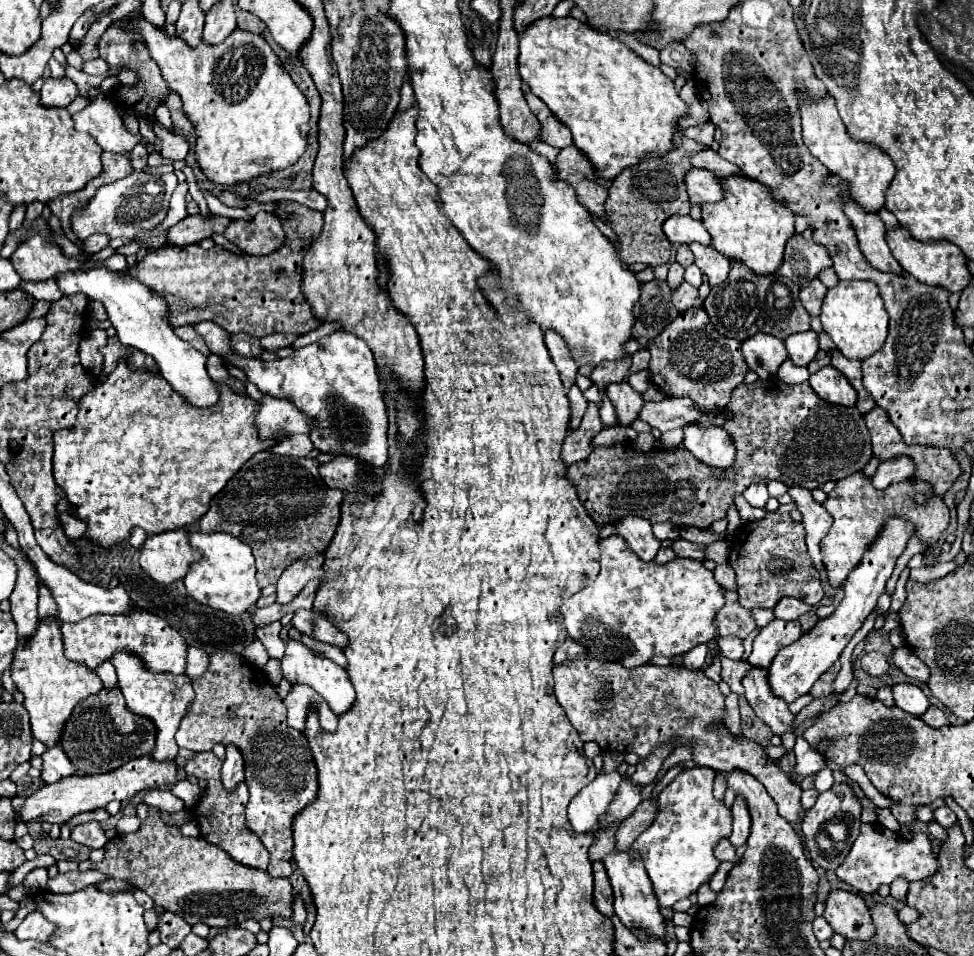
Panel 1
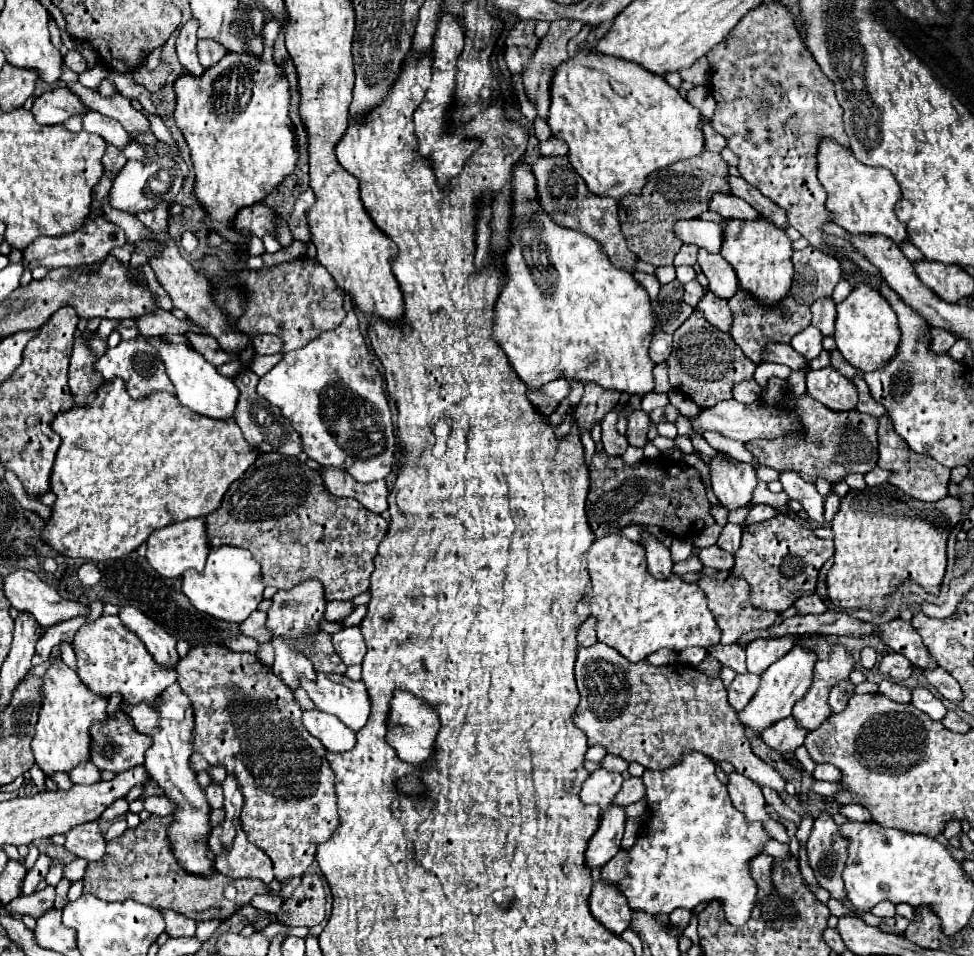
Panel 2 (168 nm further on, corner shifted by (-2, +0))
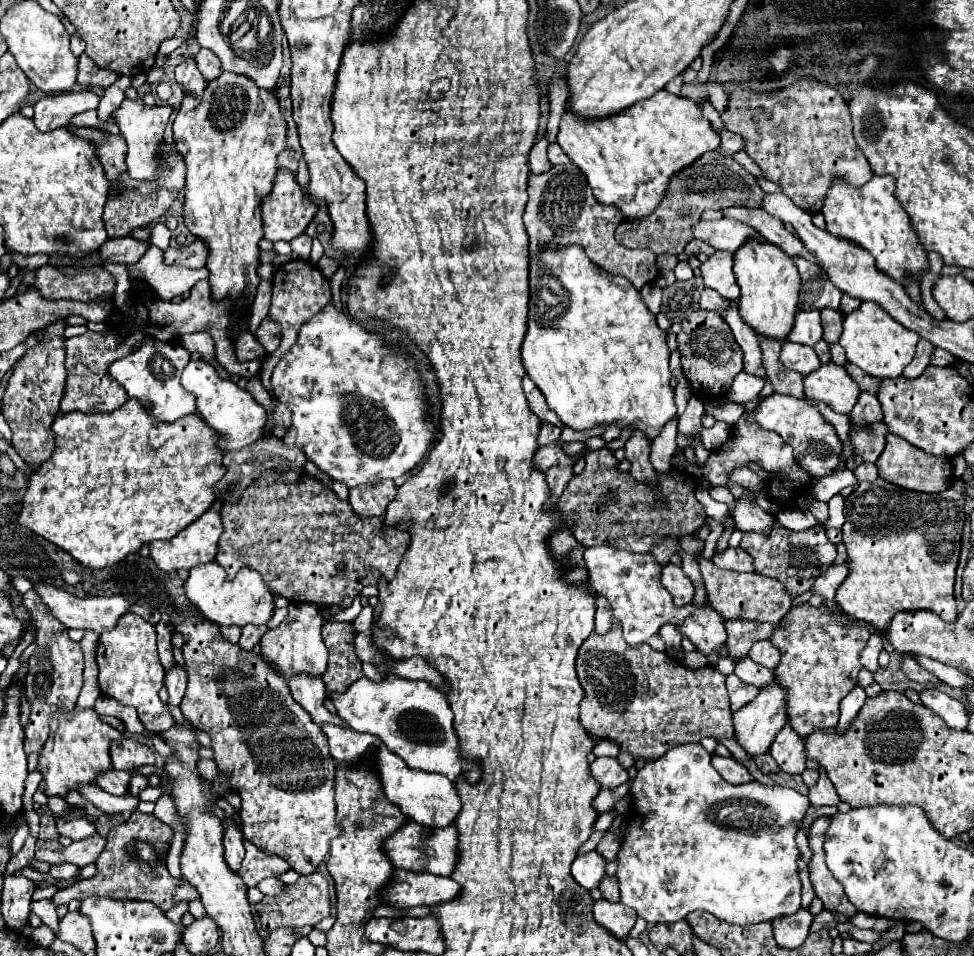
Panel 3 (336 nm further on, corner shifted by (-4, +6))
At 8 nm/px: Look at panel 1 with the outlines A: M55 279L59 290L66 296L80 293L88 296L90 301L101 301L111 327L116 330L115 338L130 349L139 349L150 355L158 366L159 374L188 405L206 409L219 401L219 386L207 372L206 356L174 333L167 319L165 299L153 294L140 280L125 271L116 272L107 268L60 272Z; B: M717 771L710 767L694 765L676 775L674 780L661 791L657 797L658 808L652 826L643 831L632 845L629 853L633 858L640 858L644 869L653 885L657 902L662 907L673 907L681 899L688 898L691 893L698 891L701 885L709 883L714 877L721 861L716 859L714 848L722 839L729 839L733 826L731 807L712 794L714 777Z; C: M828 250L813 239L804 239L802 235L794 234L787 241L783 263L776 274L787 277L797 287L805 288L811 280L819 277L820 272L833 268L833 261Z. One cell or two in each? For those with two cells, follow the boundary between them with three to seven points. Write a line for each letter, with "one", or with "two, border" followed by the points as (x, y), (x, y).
A: one
B: one
C: one

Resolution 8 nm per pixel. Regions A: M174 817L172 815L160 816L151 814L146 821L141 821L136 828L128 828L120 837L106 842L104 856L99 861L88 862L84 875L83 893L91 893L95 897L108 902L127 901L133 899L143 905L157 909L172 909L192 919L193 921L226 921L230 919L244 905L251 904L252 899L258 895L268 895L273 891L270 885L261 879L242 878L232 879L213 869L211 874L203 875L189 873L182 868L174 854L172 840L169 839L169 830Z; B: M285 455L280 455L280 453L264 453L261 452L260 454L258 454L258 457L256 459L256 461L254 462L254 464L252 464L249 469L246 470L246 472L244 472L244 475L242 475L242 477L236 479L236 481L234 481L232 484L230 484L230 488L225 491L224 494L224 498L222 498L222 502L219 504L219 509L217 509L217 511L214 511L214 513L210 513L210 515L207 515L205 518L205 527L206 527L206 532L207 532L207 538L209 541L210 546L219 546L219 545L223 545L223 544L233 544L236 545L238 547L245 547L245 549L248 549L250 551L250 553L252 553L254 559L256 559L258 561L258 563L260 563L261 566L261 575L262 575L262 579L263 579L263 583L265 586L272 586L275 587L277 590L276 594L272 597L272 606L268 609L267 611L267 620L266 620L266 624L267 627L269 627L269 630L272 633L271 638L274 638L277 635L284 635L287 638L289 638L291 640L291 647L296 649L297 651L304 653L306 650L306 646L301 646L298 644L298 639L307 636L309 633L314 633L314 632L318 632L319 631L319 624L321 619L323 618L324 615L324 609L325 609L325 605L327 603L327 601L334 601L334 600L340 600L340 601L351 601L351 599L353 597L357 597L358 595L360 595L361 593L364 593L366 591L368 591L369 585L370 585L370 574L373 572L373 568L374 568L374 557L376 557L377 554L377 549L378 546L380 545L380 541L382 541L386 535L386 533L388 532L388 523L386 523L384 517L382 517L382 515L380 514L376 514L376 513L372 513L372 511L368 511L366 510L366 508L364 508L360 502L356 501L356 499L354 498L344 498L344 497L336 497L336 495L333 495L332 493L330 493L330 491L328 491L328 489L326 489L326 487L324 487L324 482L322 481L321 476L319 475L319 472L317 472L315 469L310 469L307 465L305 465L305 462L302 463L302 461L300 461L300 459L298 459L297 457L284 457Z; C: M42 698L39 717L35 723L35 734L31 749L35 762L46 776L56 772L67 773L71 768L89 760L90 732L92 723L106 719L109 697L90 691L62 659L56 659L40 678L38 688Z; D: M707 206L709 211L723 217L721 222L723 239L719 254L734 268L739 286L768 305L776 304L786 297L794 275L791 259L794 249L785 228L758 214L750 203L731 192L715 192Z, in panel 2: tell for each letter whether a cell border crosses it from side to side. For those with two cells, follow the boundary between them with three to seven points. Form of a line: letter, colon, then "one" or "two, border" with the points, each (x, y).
A: one
B: two, border (279, 590), (287, 589), (304, 578), (314, 577), (323, 587), (323, 594), (327, 600)
C: one
D: two, border (759, 214), (756, 218), (751, 219), (723, 218)

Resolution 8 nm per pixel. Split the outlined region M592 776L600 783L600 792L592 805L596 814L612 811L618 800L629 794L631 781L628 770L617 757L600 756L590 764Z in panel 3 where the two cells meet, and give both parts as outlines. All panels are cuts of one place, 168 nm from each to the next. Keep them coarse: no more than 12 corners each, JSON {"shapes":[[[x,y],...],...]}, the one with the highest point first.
{"shapes":[[[600,756],[590,764],[601,788],[627,784],[628,770],[617,757]],[[631,781],[600,788],[592,801],[596,814],[612,811],[629,794]]]}

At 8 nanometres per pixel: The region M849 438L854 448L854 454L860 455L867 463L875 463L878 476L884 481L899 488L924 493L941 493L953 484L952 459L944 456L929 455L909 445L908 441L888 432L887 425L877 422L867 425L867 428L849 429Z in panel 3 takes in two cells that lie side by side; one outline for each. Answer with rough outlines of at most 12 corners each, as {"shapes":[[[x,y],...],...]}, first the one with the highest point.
{"shapes":[[[887,425],[849,429],[854,454],[875,463],[886,447]],[[887,433],[878,476],[899,488],[941,493],[952,459]]]}

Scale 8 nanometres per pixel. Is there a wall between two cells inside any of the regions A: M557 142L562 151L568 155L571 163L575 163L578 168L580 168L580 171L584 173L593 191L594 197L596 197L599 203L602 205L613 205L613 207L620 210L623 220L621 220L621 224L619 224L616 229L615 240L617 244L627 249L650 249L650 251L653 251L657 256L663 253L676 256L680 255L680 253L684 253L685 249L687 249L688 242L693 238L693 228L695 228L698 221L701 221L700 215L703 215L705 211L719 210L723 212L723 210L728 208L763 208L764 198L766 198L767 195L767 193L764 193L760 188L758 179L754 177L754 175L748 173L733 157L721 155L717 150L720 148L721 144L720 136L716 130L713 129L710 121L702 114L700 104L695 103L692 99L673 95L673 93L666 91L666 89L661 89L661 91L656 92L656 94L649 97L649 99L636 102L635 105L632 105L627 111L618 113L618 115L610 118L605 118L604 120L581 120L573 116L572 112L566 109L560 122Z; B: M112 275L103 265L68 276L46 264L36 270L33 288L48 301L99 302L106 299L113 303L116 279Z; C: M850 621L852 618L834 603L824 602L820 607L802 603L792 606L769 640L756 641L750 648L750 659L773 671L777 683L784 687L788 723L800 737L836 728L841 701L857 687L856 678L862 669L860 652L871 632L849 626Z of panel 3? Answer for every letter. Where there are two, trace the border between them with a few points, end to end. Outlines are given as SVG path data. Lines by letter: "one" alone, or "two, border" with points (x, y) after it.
A: two, border (717, 150), (705, 152), (679, 170), (669, 180), (665, 195), (650, 215), (623, 220)
B: one
C: two, border (769, 640), (780, 655), (773, 670)

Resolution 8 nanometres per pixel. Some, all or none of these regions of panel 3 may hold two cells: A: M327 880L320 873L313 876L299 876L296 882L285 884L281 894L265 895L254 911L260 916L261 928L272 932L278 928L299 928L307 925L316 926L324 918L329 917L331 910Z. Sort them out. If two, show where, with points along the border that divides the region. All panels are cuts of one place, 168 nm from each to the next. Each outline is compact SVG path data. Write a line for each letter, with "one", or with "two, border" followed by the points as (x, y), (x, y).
A: one

